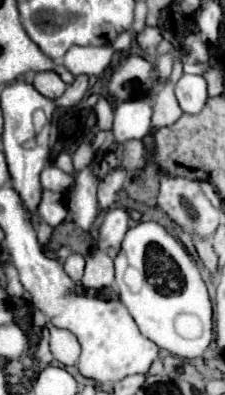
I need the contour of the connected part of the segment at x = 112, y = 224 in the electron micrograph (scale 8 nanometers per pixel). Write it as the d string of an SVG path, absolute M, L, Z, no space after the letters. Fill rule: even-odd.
M125 207L109 209L99 231L99 249L119 247L127 227L129 227L129 211Z

